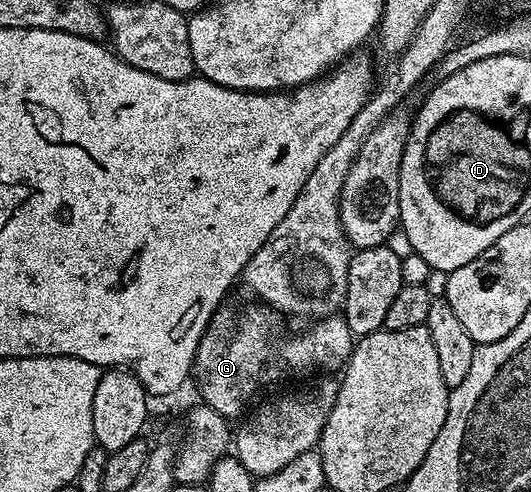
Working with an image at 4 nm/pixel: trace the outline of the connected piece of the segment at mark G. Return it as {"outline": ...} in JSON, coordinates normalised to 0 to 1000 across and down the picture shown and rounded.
{"outline":[[[473,616],[443,657],[443,636],[429,624],[416,624],[399,640],[367,724],[365,772],[375,772],[375,799],[380,821],[394,825],[409,843],[429,852],[456,850],[467,837],[465,821],[493,795],[501,783],[518,783],[531,766],[571,766],[576,758],[616,762],[621,750],[644,752],[661,726],[665,681],[644,640],[610,644],[608,650],[580,659],[565,677],[550,685],[533,679],[527,638],[507,620]]]}

